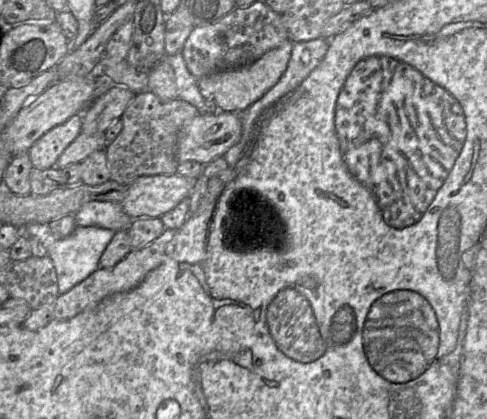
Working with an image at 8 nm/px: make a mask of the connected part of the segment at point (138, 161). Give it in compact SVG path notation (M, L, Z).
M151 91L135 94L127 105L120 119L122 130L119 135L105 147L110 180L129 185L142 176L174 174L179 164L177 159L178 132L182 126L199 114L196 107L182 99L163 100Z

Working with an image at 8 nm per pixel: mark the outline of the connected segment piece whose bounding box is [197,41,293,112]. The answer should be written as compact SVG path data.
M285 41L247 66L219 71L198 79L197 86L201 95L215 102L219 111L241 112L247 109L278 82L287 68L292 46L293 42Z

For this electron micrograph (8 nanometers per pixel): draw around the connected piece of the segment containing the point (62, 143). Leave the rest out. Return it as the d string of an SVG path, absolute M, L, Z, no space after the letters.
M82 113L71 116L43 134L28 150L33 167L49 169L69 144L82 132Z

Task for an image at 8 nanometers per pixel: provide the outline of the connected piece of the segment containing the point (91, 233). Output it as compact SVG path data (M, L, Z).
M32 223L20 229L27 237L35 237L45 247L56 270L60 295L85 280L100 267L100 258L115 234L112 230L98 226L77 226L67 237L56 238L48 223Z

